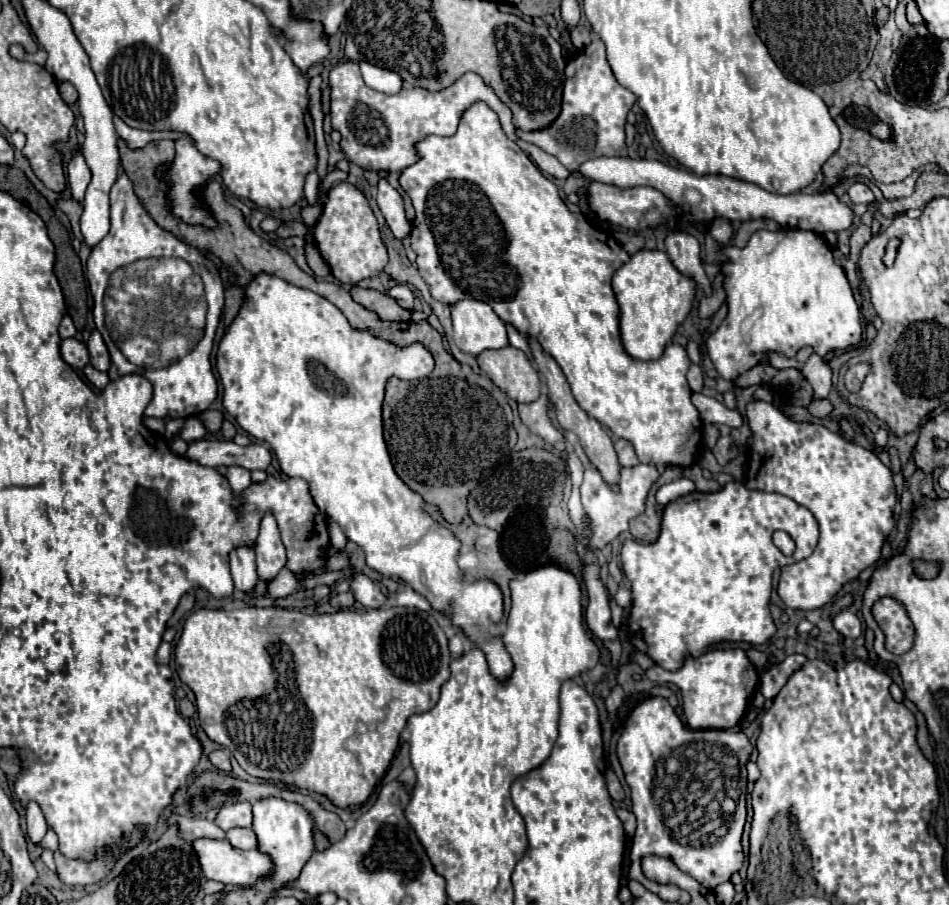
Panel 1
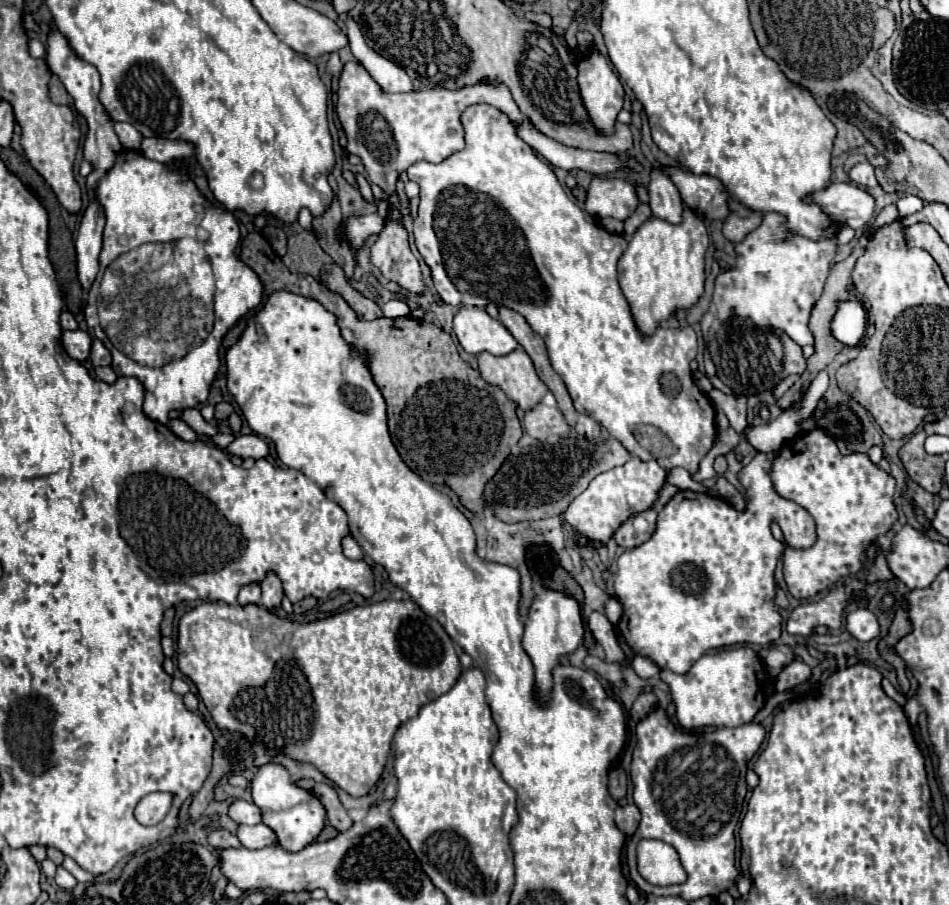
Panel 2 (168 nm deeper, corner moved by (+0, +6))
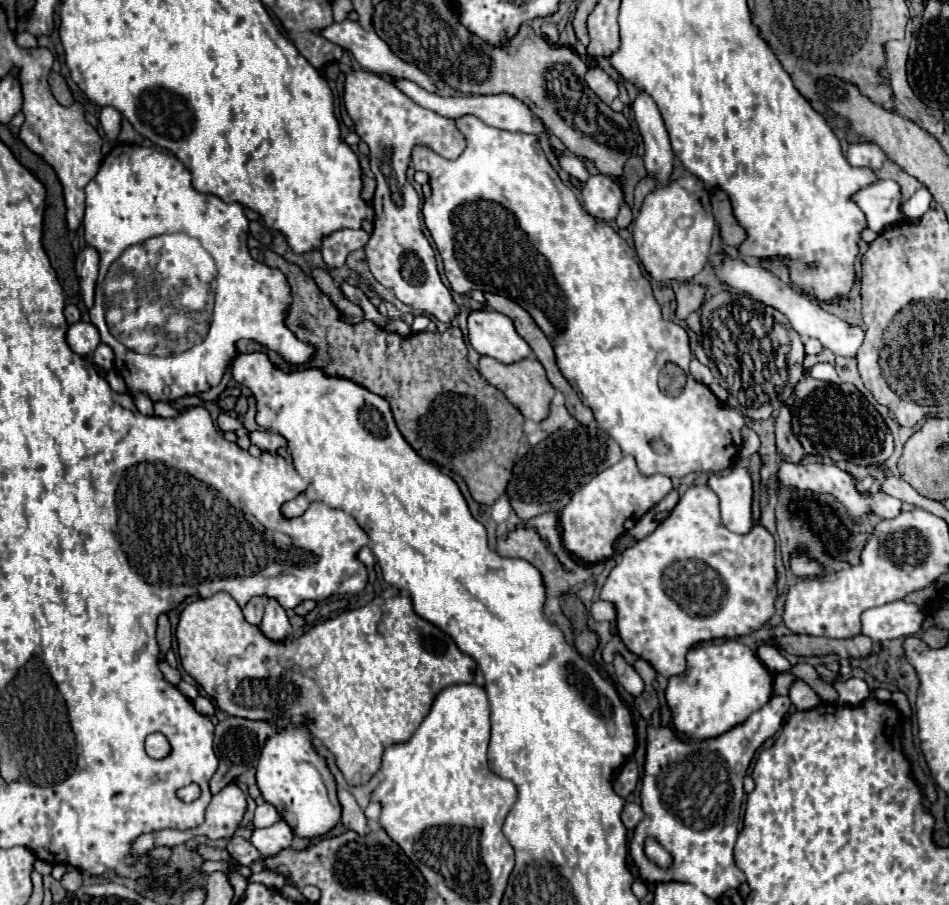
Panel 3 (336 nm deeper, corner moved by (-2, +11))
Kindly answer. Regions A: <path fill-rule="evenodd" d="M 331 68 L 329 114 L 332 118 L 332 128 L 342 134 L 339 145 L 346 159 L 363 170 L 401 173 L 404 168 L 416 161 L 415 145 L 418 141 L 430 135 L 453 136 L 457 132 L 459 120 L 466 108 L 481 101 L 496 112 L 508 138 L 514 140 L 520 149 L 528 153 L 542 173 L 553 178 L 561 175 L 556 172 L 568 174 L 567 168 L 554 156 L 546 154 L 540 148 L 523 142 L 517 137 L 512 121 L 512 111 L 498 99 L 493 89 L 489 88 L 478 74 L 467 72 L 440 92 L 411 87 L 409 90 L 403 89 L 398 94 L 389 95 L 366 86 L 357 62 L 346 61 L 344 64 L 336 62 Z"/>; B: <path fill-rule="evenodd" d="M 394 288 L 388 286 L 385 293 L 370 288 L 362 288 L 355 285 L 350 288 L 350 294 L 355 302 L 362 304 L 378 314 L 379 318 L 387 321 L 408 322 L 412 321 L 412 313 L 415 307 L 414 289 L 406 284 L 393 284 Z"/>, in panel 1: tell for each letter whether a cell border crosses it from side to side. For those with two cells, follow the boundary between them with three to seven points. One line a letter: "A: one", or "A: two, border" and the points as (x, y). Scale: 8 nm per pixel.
A: one
B: two, border (385, 292), (403, 307), (412, 309)

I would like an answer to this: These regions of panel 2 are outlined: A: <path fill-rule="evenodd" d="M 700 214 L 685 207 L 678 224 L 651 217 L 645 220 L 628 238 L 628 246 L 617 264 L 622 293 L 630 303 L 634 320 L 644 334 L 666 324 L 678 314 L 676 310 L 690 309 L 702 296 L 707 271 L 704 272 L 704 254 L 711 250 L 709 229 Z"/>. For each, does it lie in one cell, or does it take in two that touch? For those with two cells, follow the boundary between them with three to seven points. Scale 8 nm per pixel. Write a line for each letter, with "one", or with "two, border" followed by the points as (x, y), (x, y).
A: one

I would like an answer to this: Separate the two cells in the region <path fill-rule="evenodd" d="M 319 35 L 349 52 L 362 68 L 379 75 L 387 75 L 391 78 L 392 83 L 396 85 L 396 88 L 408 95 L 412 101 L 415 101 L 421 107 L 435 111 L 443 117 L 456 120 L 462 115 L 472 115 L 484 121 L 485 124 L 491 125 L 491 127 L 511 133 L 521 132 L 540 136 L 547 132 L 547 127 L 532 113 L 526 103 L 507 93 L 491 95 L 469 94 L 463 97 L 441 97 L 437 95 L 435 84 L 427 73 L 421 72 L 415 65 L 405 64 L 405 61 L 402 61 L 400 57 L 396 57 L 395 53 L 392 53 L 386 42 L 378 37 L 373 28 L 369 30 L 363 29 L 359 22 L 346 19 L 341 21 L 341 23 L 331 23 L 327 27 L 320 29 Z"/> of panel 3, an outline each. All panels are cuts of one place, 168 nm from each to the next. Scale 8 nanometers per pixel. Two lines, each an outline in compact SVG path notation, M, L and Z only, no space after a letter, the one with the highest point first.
M346 19L341 21L341 23L331 23L327 27L323 27L323 29L320 29L319 35L349 52L362 68L372 71L372 73L387 75L390 78L402 77L411 79L411 81L416 82L420 87L430 92L435 92L436 90L433 80L427 73L421 72L415 65L405 64L405 61L402 61L400 57L396 57L396 54L392 53L391 49L386 45L386 42L382 41L373 31L373 28L366 30L360 26L359 22Z
M391 77L391 81L396 85L396 88L400 89L405 95L408 95L412 101L415 101L421 107L435 111L443 117L456 120L458 117L462 117L462 115L472 115L484 121L485 124L491 125L491 127L496 127L511 133L521 132L540 136L547 132L547 127L545 127L542 124L542 121L532 113L530 107L528 107L526 103L523 103L520 99L507 93L491 95L469 94L463 97L441 97L440 95L437 95L436 92L430 92L420 87L420 85L411 81L411 79Z

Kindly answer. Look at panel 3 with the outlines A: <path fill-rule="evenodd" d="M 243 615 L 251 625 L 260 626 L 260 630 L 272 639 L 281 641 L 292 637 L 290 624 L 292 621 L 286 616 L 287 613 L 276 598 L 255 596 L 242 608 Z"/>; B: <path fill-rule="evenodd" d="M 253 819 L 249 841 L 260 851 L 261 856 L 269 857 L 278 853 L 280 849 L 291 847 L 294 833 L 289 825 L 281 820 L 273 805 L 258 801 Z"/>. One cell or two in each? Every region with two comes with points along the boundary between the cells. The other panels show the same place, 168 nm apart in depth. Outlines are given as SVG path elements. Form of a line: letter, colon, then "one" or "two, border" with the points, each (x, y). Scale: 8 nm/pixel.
A: two, border (266, 598), (263, 612), (259, 625)
B: two, border (281, 820), (267, 826), (252, 828)

